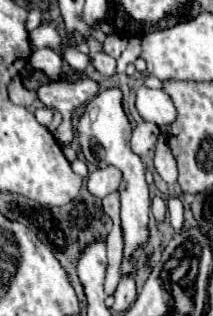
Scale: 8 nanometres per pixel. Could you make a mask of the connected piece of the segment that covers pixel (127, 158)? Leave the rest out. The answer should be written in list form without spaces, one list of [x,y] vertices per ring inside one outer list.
[[[108,88],[100,90],[94,98],[90,98],[84,106],[84,112],[78,120],[78,144],[80,152],[84,154],[86,162],[98,164],[98,166],[114,166],[122,172],[122,184],[120,184],[120,202],[122,202],[122,230],[124,230],[124,262],[122,262],[122,274],[128,274],[134,270],[134,262],[130,260],[132,250],[142,246],[148,240],[148,214],[150,214],[150,196],[148,196],[148,184],[144,180],[146,166],[138,154],[130,148],[130,136],[132,126],[130,120],[122,108],[122,90],[120,88]]]

